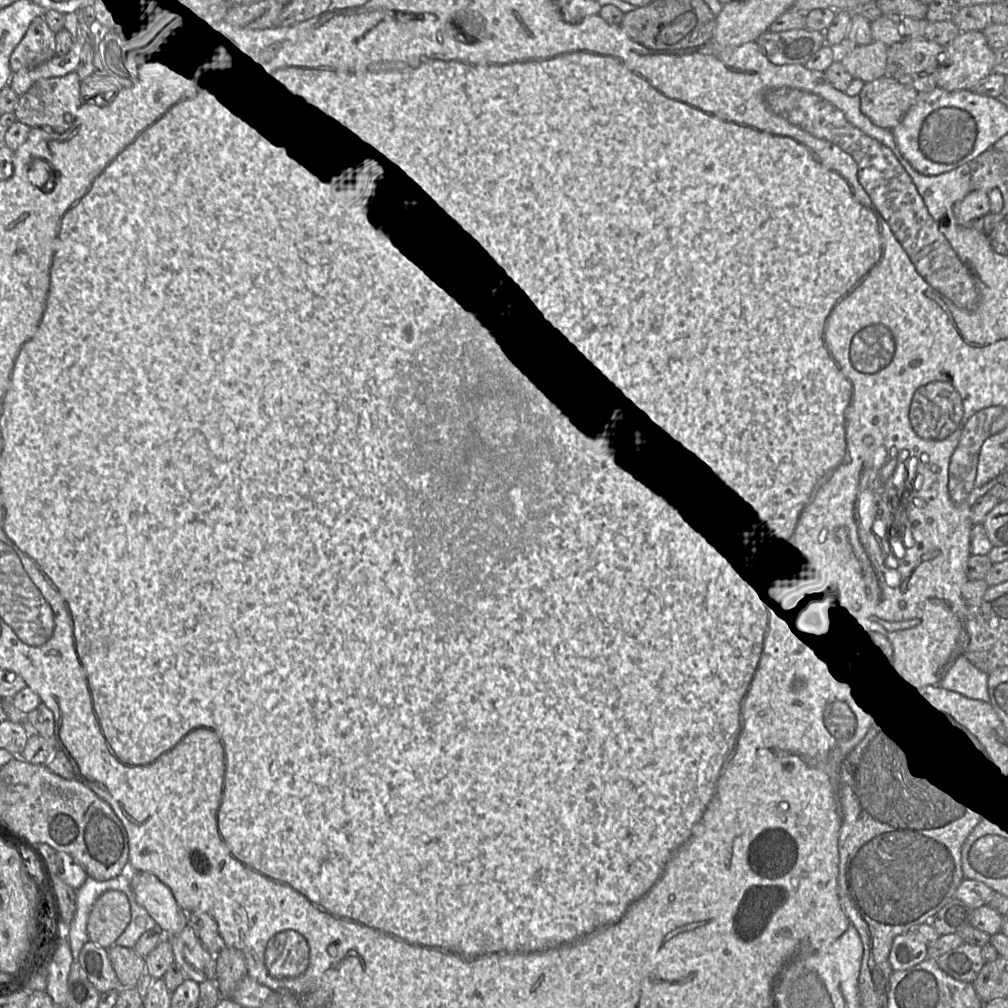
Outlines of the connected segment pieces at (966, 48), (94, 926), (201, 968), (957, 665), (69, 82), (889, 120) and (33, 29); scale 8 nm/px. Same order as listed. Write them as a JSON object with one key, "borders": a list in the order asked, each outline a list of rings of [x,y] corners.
{"borders":[[[[982,31],[961,32],[945,48],[948,58],[946,65],[938,69],[936,79],[938,88],[947,91],[972,90],[980,80],[992,73],[995,51],[989,47]]],[[[118,890],[104,892],[93,904],[87,922],[89,941],[108,949],[131,921],[131,906],[126,894]]],[[[187,924],[177,935],[170,937],[174,961],[191,979],[198,984],[216,980],[216,960],[203,946],[193,928]]],[[[960,655],[935,689],[989,702],[987,680],[988,674],[977,669],[964,655]]],[[[73,71],[65,76],[40,79],[29,90],[19,96],[19,102],[14,110],[17,121],[29,127],[49,127],[54,132],[63,133],[71,127],[78,108],[82,104],[81,84],[78,72]]],[[[883,76],[864,84],[859,93],[860,109],[873,124],[892,131],[918,94],[912,86]]],[[[43,16],[33,19],[24,37],[10,56],[13,74],[20,70],[33,69],[56,55],[56,33],[48,26]]]]}

